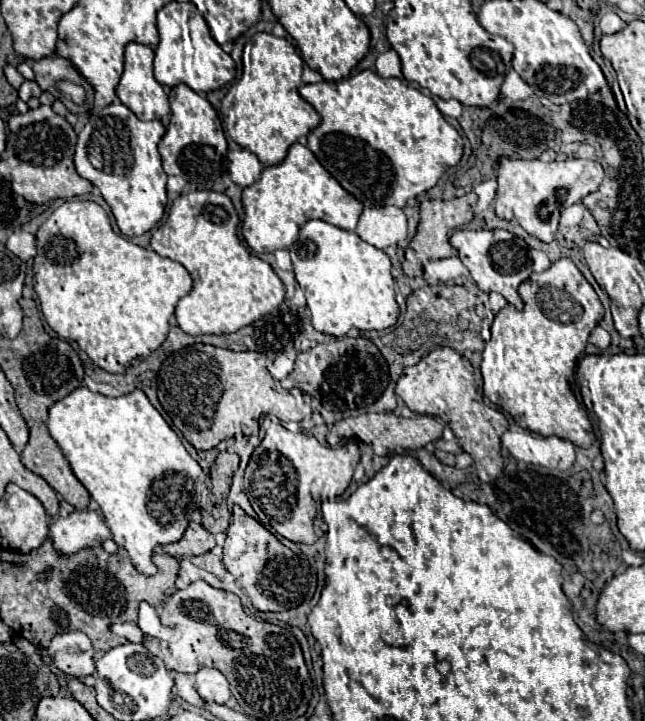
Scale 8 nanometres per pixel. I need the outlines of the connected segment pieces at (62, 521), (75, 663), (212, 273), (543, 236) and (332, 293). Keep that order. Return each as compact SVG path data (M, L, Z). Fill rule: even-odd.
M74 510L68 518L56 518L48 532L58 556L70 556L78 550L100 546L108 536L110 530L102 514L94 510Z
M84 632L58 634L44 654L40 650L36 652L44 658L44 662L58 666L68 676L82 678L86 674L94 674L96 670L92 660L92 642Z
M204 190L194 192L194 200L190 200L190 194L176 198L168 220L150 238L156 254L180 262L194 280L192 290L176 304L176 320L186 334L230 334L284 302L286 288L282 280L270 264L240 244L236 234L238 222L238 214L226 194Z
M500 158L498 162L498 192L496 192L496 216L516 220L528 234L542 242L552 242L558 230L560 210L570 198L570 204L580 202L584 196L598 190L602 182L602 166L594 160L568 158L564 162L542 162L542 160L510 160ZM544 206L544 220L540 208Z
M308 220L300 228L300 238L298 242L292 244L290 248L292 264L294 264L294 274L304 290L310 314L312 314L312 326L330 336L344 336L350 328L358 330L384 330L396 324L398 320L398 304L394 298L394 280L392 280L392 264L390 258L364 242L356 232L342 230L338 226L332 226L324 220Z

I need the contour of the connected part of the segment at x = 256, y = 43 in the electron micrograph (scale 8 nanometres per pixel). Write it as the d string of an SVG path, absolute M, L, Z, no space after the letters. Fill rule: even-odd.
M258 32L244 46L242 63L242 78L224 96L220 116L230 138L256 154L262 164L272 166L286 158L288 148L298 138L308 136L320 124L320 116L298 92L304 62L290 40Z

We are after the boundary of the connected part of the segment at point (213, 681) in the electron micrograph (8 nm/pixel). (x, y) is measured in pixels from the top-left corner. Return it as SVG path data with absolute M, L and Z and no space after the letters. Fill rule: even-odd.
M202 668L196 672L196 690L200 698L212 700L218 704L226 704L230 698L228 680L220 670L214 670L214 668Z

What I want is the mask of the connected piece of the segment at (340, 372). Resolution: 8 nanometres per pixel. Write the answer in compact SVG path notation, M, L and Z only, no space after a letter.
M342 338L326 344L316 344L295 359L294 372L288 376L290 386L310 392L332 412L356 412L374 404L390 382L388 364L380 350L366 338Z

